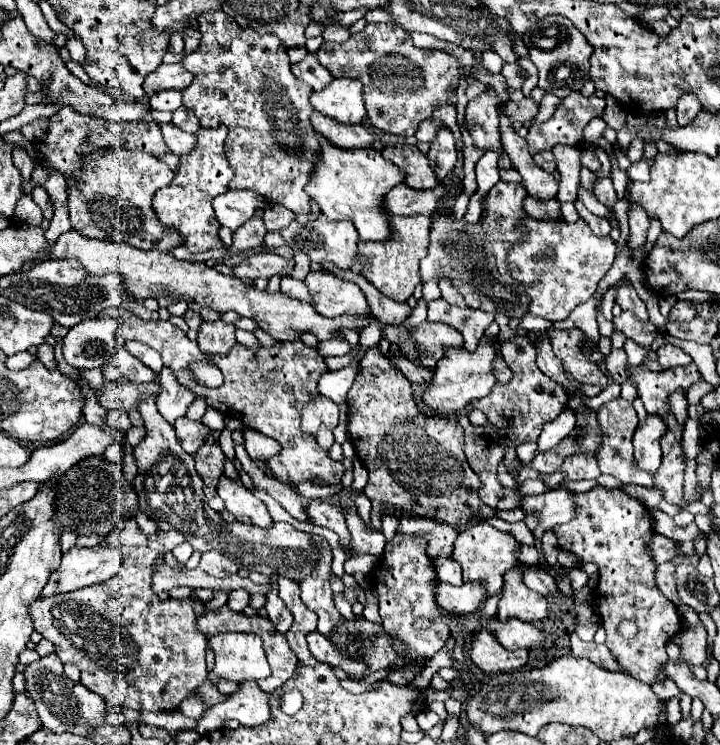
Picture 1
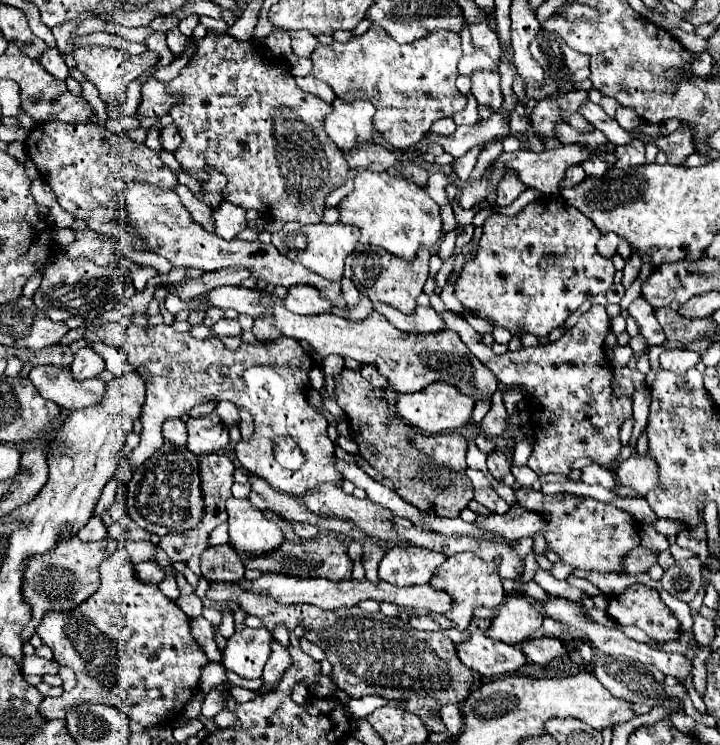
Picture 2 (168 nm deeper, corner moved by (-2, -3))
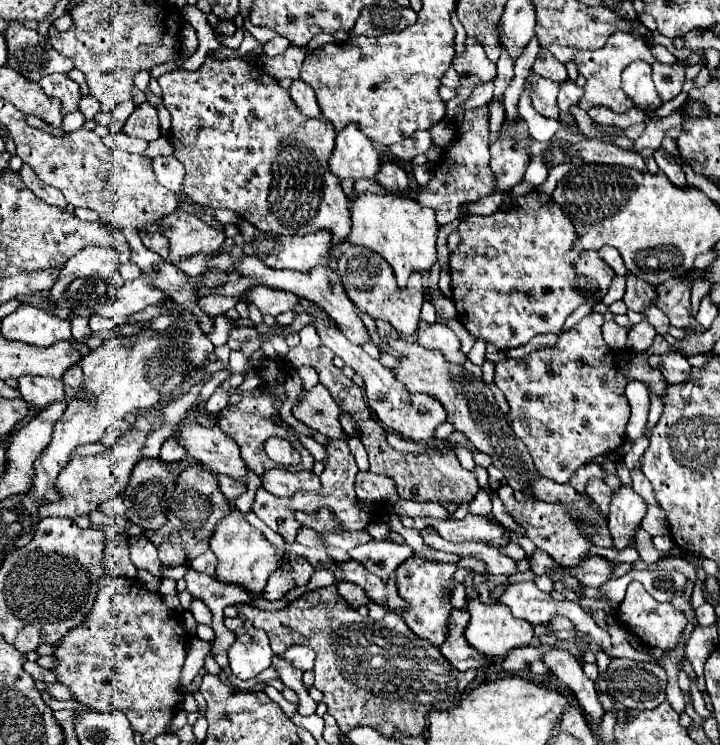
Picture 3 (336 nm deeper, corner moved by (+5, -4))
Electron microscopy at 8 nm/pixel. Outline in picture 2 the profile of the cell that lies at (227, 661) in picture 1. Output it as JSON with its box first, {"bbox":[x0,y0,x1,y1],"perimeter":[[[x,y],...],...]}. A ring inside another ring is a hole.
{"bbox":[222,628,272,678],"perimeter":[[[244,628],[236,632],[222,654],[224,668],[236,672],[242,678],[260,678],[264,664],[270,656],[272,632],[266,628]]]}

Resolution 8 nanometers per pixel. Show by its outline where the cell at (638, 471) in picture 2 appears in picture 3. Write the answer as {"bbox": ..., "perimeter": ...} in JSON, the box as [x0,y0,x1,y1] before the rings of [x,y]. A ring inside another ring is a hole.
{"bbox":[607,485,647,549],"perimeter":[[[621,485],[619,489],[613,491],[607,523],[617,549],[627,547],[641,519],[645,517],[645,511],[647,511],[645,499],[631,485]]]}

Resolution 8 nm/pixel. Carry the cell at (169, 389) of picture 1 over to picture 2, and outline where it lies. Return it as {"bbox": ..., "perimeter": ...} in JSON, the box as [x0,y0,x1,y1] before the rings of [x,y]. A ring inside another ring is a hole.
{"bbox":[164,420,186,446],"perimeter":[[[166,420],[164,422],[164,438],[174,446],[186,446],[186,426],[182,420]]]}

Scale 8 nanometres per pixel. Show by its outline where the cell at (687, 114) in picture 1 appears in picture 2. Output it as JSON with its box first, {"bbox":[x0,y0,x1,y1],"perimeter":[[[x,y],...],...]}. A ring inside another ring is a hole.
{"bbox":[632,124,694,166],"perimeter":[[[682,124],[676,132],[668,134],[668,136],[660,136],[658,139],[644,137],[636,131],[632,132],[635,139],[641,138],[646,142],[654,143],[668,158],[668,162],[672,162],[674,166],[684,166],[686,158],[694,152],[694,140],[692,140],[692,132],[688,132],[688,126]]]}

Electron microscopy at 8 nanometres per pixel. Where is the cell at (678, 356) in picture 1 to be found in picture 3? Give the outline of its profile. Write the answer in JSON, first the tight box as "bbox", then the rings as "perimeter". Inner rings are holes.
{"bbox":[649,351,691,385],"perimeter":[[[669,351],[665,355],[651,355],[649,365],[653,369],[659,369],[669,385],[687,381],[689,373],[691,373],[691,365],[689,365],[687,357],[677,351]]]}

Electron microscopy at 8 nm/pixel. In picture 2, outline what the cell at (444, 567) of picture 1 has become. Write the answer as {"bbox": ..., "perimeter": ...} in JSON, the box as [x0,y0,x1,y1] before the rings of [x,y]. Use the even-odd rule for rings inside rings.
{"bbox":[380,548,446,586],"perimeter":[[[392,548],[380,562],[380,580],[396,586],[426,584],[434,570],[446,560],[444,554],[428,548]]]}

